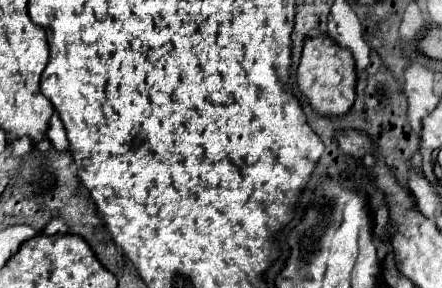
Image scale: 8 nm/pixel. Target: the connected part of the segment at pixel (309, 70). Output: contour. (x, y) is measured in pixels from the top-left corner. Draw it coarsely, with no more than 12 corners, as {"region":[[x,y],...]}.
{"region":[[327,34],[305,40],[297,84],[315,112],[355,102],[351,50]]}

